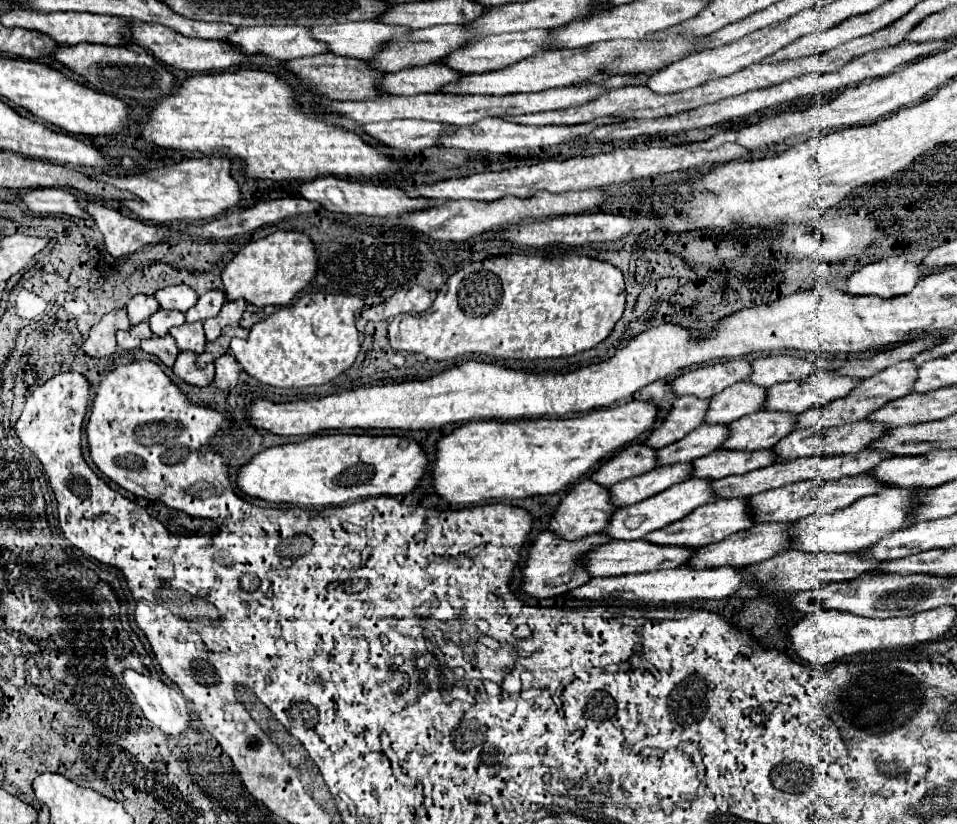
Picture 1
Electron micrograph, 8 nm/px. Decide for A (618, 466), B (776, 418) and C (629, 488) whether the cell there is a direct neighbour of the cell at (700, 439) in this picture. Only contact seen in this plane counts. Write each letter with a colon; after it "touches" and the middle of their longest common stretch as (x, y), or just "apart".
A: touches (657, 457)
B: touches (727, 437)
C: touches (675, 463)

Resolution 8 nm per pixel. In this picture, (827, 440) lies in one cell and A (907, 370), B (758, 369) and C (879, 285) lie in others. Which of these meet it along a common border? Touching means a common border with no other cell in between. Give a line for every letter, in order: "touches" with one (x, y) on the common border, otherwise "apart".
A: touches (831, 426)
B: apart
C: apart

